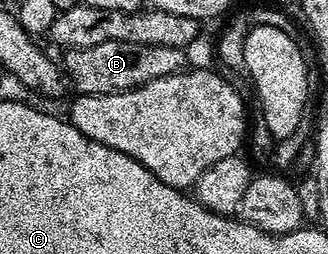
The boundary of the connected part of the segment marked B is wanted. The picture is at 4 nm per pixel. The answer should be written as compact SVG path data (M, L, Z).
M101 42L101 46L66 49L65 76L70 87L81 96L96 96L110 92L128 92L151 80L163 78L188 67L188 53L173 46L149 46L133 42Z

